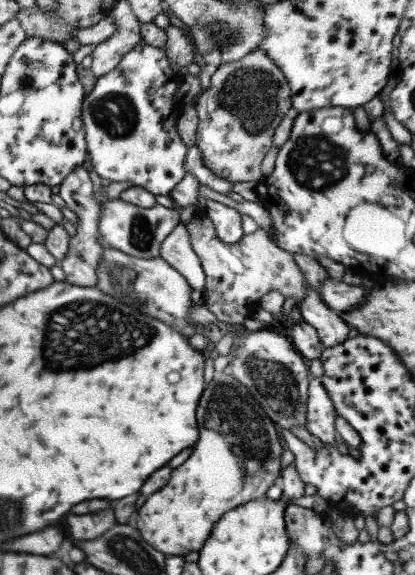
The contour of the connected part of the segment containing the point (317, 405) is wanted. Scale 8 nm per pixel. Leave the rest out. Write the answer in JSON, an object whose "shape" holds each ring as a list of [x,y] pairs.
{"shape":[[[309,377],[305,428],[319,442],[332,444],[335,434],[335,410],[319,377]]]}

